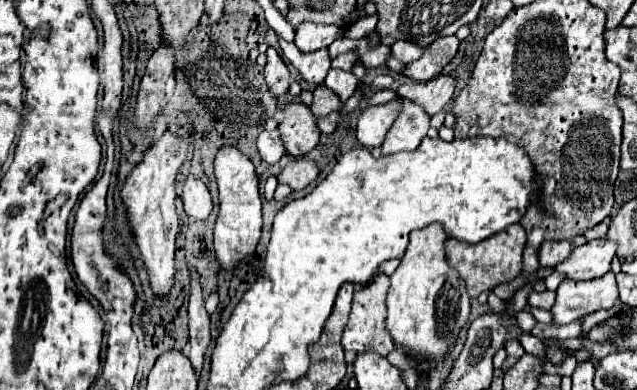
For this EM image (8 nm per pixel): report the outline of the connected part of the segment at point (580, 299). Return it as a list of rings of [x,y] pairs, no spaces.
[[[614,272],[586,282],[564,280],[556,290],[556,304],[552,306],[554,324],[570,324],[590,312],[612,308],[616,302],[618,288]]]

